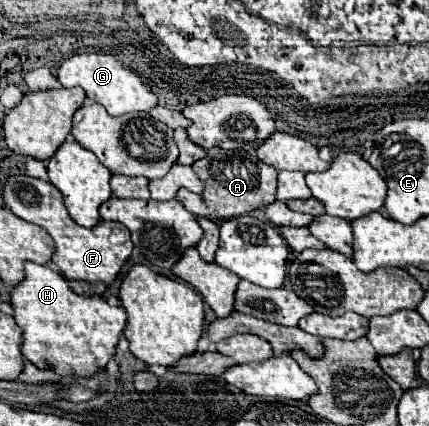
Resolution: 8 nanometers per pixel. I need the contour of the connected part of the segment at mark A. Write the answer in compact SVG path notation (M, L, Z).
M210 148L202 160L192 164L192 170L200 176L206 188L202 194L192 194L182 188L178 192L178 200L194 216L202 216L210 220L230 220L248 214L256 208L264 208L276 200L278 170L274 170L268 164L262 164L250 152Z

